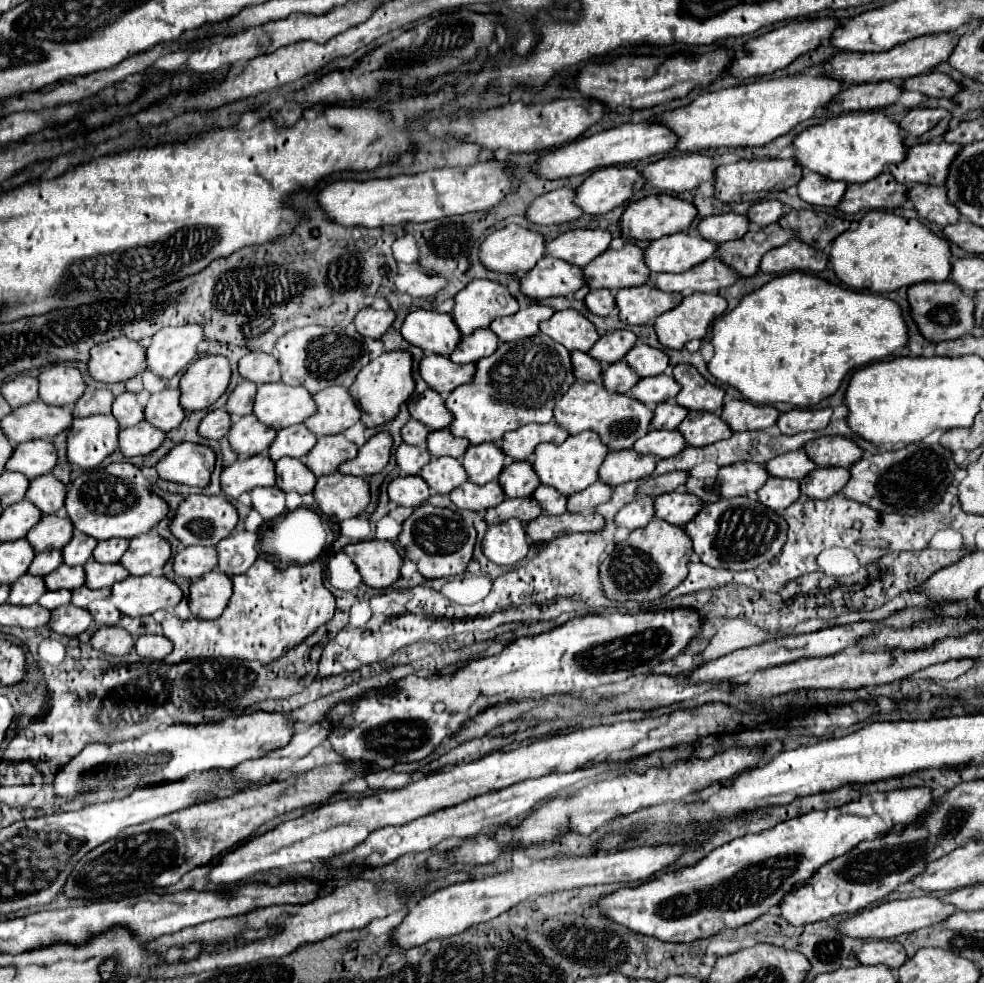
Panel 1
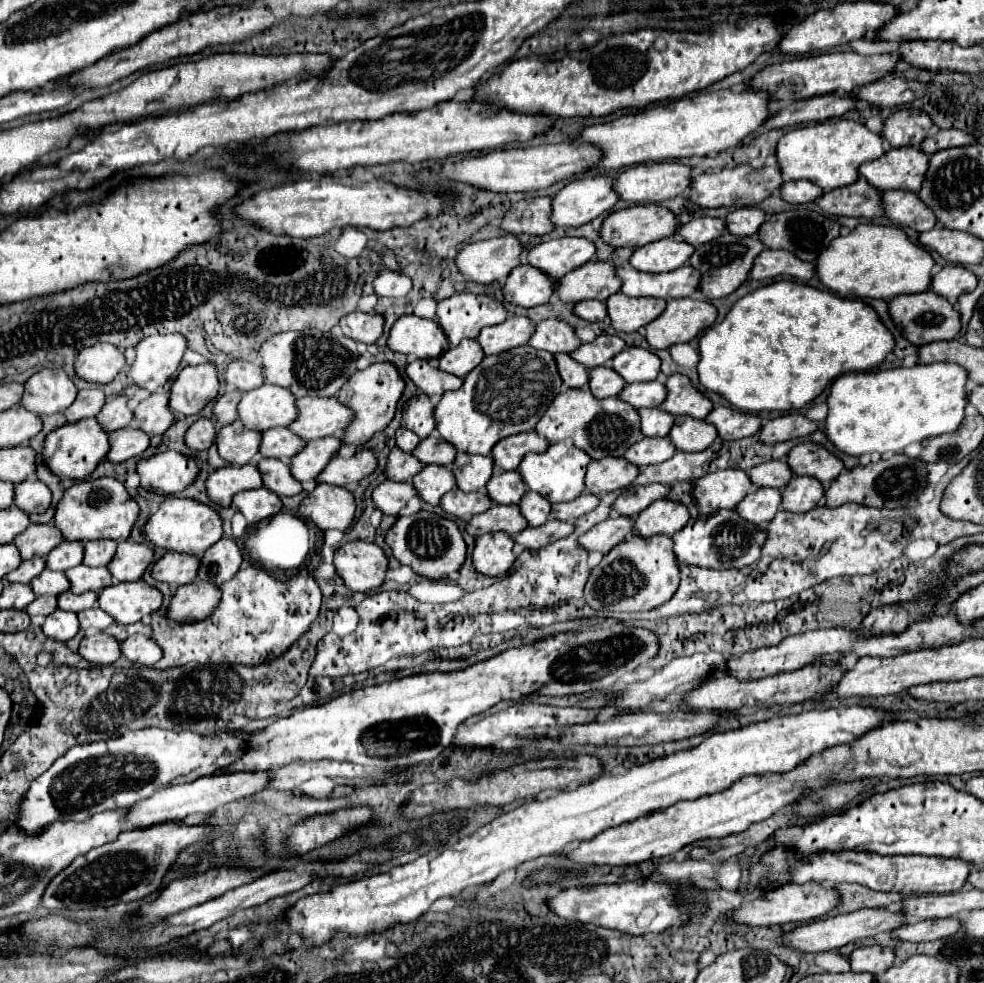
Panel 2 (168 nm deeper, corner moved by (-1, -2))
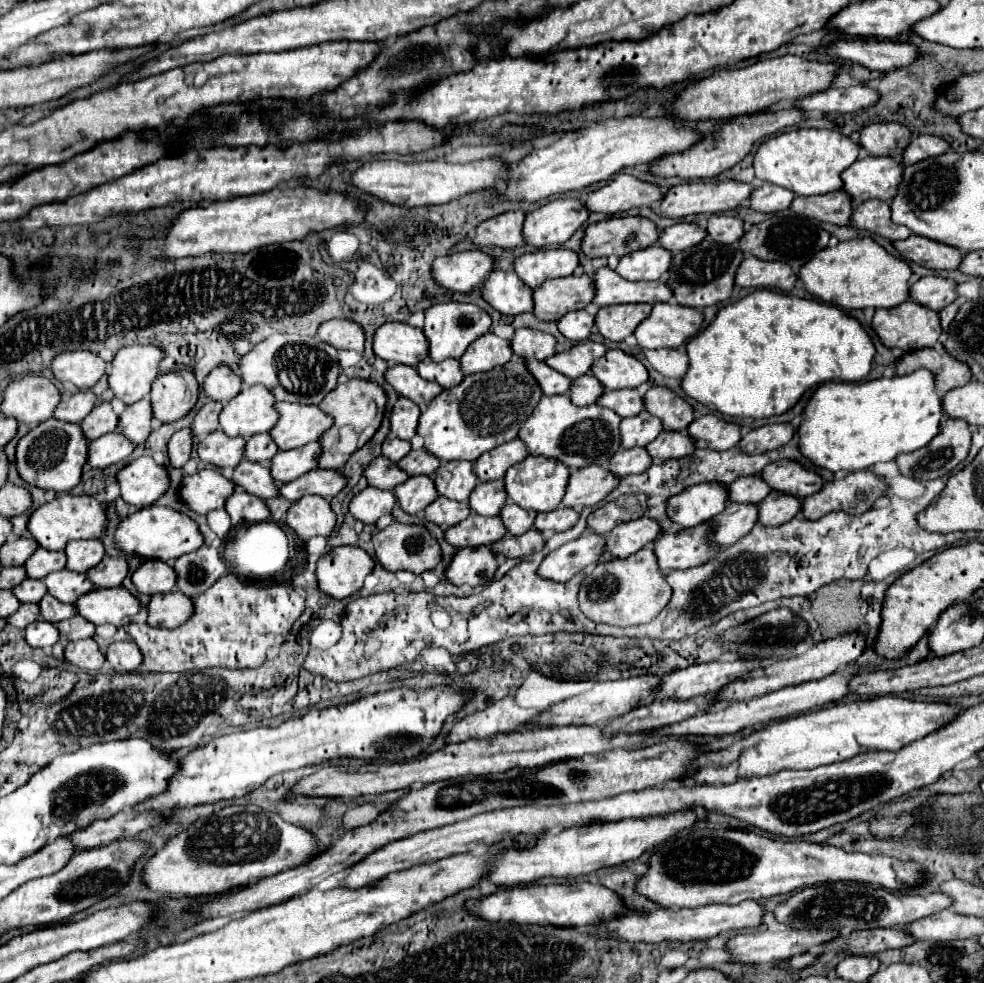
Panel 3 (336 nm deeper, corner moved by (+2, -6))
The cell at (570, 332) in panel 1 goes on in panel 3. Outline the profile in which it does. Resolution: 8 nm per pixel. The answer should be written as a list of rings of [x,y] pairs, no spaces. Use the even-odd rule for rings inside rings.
[[[518,328],[512,336],[512,352],[524,358],[546,360],[556,354],[556,338],[548,332],[540,332],[532,328]]]

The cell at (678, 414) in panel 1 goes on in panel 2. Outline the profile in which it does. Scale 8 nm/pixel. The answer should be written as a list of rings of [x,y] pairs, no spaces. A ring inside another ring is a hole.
[[[639,408],[643,436],[667,436],[675,418],[661,408]]]

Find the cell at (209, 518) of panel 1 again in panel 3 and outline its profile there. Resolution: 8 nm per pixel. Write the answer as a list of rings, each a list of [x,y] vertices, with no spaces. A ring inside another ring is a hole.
[[[148,506],[132,512],[128,518],[122,520],[114,538],[120,550],[126,550],[128,554],[138,554],[142,558],[162,560],[162,562],[174,562],[178,556],[196,552],[200,546],[204,546],[204,536],[198,524],[188,514],[164,506]]]

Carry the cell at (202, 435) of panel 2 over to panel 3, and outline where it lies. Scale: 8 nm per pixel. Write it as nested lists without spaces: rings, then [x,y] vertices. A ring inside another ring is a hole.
[[[182,428],[180,432],[176,432],[170,442],[168,442],[168,454],[170,454],[170,466],[182,468],[192,454],[192,430],[190,428]]]

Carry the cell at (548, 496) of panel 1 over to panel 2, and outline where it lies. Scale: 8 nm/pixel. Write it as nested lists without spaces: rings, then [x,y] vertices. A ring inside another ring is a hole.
[[[525,492],[519,502],[519,510],[529,526],[539,526],[547,522],[551,504],[543,500],[543,496],[539,496],[537,492]]]

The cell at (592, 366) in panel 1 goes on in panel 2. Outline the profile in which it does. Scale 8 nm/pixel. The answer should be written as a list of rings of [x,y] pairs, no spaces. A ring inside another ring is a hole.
[[[555,354],[555,360],[557,360],[557,370],[561,374],[561,380],[567,388],[581,388],[587,384],[589,380],[587,370],[581,364],[573,362],[569,354]]]

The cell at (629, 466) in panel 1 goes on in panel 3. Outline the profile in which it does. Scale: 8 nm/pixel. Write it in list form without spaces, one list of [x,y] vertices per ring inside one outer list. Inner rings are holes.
[[[600,466],[580,468],[570,474],[570,482],[566,488],[566,496],[562,498],[562,504],[576,510],[594,506],[602,502],[612,492],[612,488],[616,488],[618,480],[618,476],[612,476],[612,472]]]

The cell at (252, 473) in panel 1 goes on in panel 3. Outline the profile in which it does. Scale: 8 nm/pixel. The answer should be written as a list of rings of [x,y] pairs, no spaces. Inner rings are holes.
[[[206,468],[182,480],[180,496],[190,510],[198,514],[208,514],[212,510],[224,508],[226,498],[232,496],[234,490],[236,484],[232,484],[232,480],[224,478],[218,470]]]

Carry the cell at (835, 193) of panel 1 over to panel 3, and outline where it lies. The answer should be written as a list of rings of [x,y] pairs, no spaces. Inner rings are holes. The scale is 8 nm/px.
[[[764,182],[760,188],[756,188],[750,196],[752,200],[752,208],[760,210],[760,212],[780,212],[786,210],[794,196],[792,192],[788,192],[788,188],[776,188],[774,184]]]

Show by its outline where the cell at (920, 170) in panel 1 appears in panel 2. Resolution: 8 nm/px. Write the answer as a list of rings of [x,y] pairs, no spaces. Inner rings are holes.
[[[891,148],[881,158],[865,162],[859,168],[859,176],[877,188],[877,192],[919,192],[919,184],[927,172],[927,160],[929,156],[919,152],[919,148]]]

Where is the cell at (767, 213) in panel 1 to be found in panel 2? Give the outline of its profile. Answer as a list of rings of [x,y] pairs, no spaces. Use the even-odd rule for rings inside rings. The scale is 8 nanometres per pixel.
[[[737,208],[727,214],[725,230],[735,236],[753,236],[763,224],[763,216],[759,208]]]

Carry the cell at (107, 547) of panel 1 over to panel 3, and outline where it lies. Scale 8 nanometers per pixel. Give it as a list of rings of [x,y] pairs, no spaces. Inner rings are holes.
[[[72,540],[66,546],[66,554],[68,554],[68,570],[88,572],[104,558],[106,550],[100,540]]]

